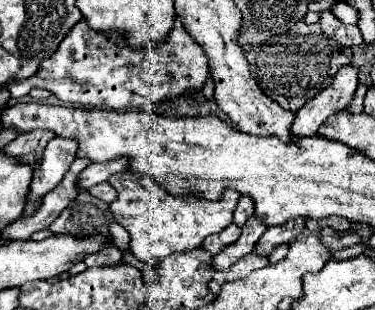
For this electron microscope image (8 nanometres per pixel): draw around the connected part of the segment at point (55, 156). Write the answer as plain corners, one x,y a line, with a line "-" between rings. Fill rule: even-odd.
55,137
49,141
39,169
33,171
29,201
43,199
53,187
61,183
71,163
75,161
75,149
77,149
75,141
67,141
63,137

